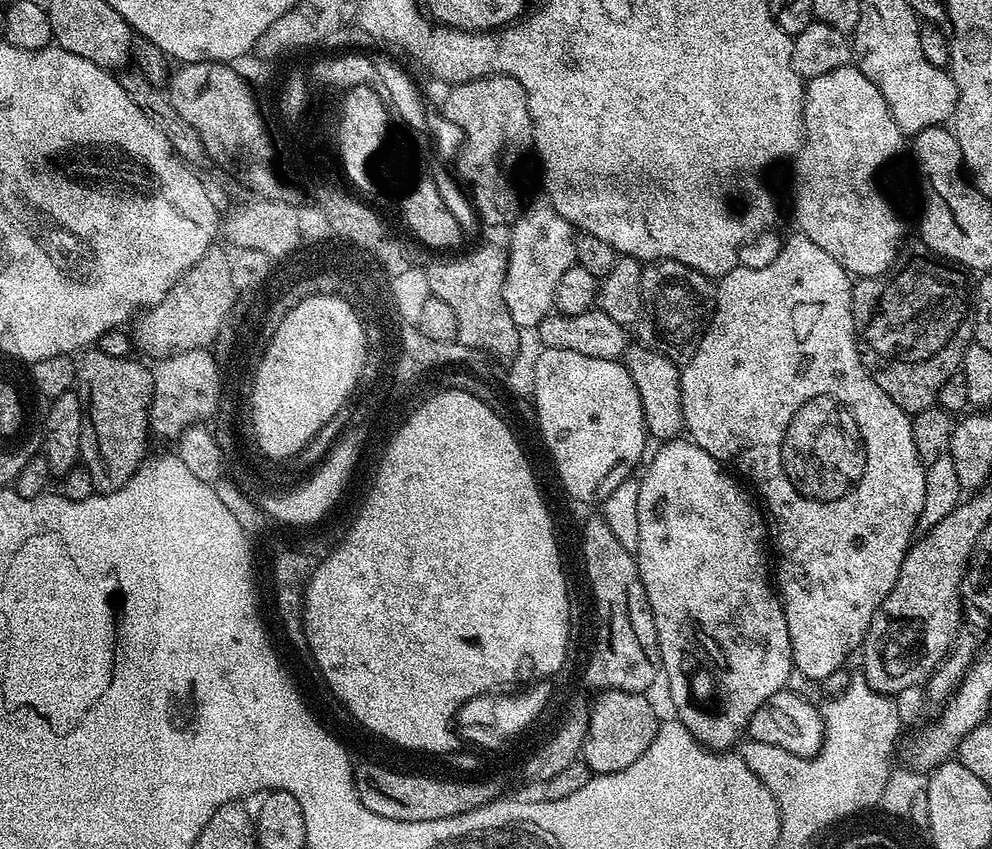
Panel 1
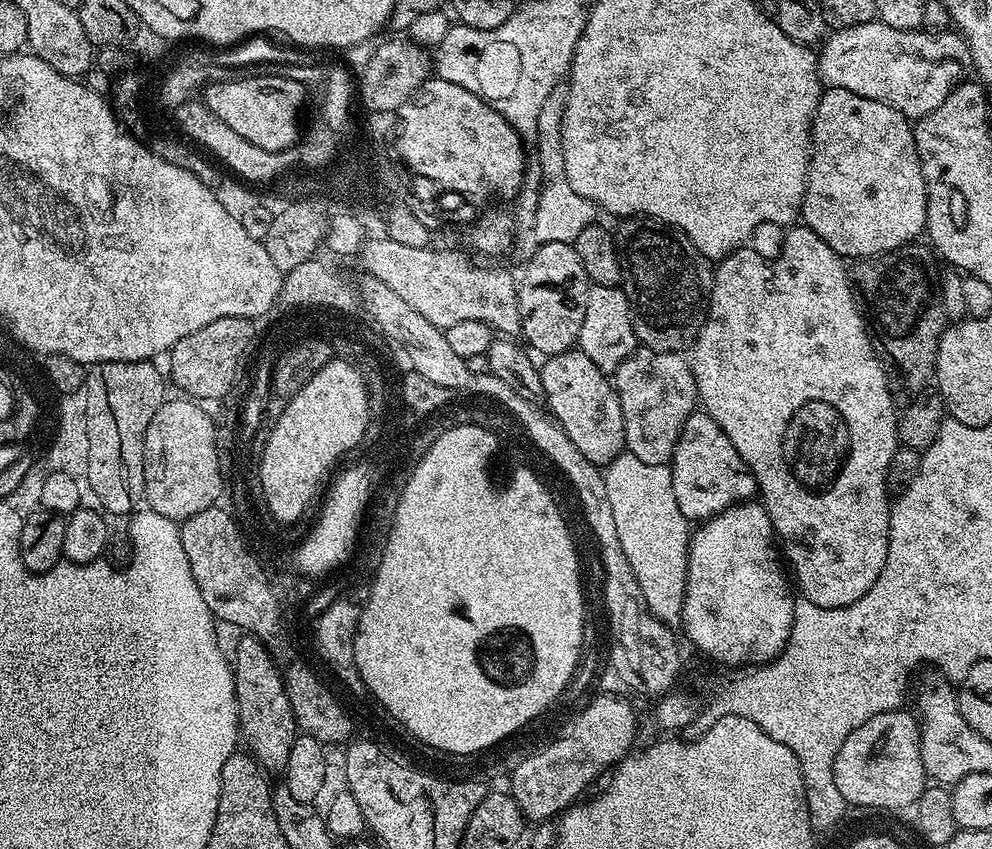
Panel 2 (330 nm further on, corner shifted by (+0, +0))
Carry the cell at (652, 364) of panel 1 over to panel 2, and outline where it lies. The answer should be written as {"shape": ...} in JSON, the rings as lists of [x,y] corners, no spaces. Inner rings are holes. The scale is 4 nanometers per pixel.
{"shape":[[[703,410],[694,411],[686,418],[676,449],[672,451],[670,467],[678,510],[689,522],[703,522],[737,502],[751,501],[758,492],[752,471],[742,462],[734,442]]]}

